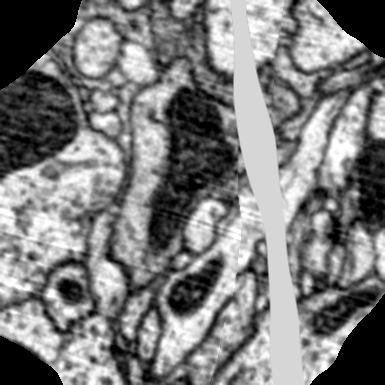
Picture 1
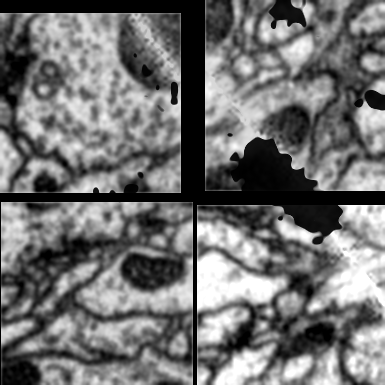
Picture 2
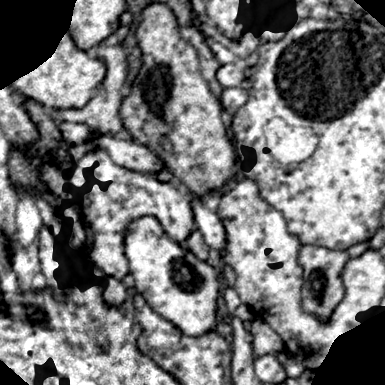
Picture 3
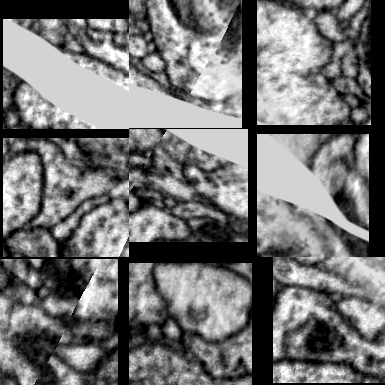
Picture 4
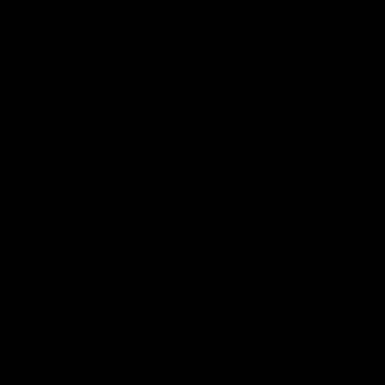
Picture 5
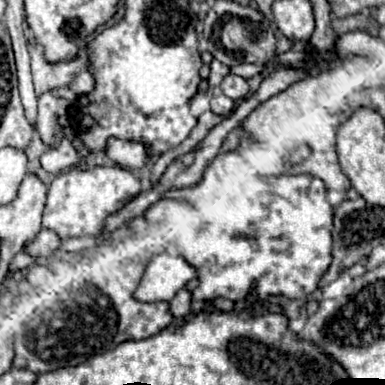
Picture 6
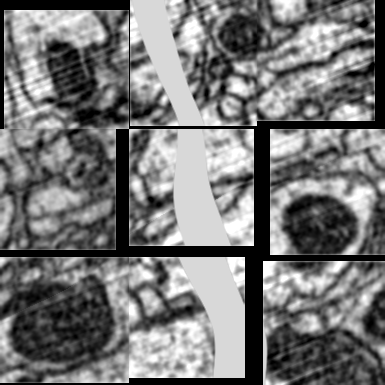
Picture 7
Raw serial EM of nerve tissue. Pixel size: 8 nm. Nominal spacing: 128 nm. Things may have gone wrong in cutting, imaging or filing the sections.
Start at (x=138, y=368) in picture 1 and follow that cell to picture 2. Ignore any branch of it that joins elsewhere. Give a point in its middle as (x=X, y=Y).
(x=22, y=307)

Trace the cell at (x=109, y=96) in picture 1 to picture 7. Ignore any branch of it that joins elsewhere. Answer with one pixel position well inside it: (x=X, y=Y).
(x=245, y=88)

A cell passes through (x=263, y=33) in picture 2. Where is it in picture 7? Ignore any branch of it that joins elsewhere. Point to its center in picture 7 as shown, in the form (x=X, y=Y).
(x=289, y=1)

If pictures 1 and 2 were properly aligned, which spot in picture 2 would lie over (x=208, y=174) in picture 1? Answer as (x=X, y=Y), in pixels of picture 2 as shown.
(x=246, y=218)

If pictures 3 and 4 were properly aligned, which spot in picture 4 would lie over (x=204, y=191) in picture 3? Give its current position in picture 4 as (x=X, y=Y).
(x=169, y=188)

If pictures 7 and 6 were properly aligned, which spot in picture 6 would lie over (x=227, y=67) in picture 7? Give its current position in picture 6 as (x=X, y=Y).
(x=222, y=70)

